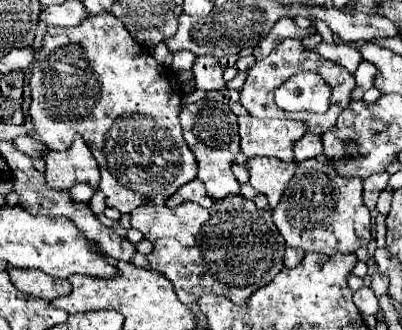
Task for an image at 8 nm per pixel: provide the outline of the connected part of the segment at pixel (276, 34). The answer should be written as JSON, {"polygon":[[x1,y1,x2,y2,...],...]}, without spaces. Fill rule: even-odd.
{"polygon":[[289,17,279,19,269,34,255,47,253,55,256,59,263,59,284,39,305,39,305,37,309,37,307,29,297,27,293,19,289,19]]}

